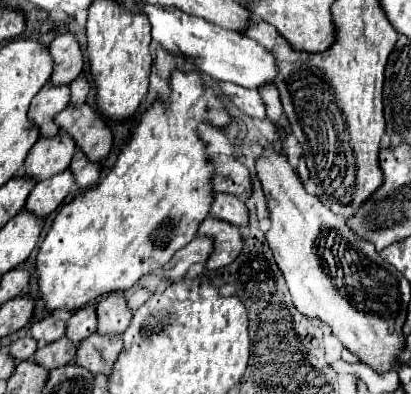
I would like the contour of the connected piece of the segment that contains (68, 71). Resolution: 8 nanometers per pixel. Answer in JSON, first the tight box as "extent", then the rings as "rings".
{"extent":[51,35,83,85],"rings":[[[57,35],[51,45],[51,57],[55,61],[51,85],[69,85],[83,71],[83,53],[79,41],[71,35]]]}

